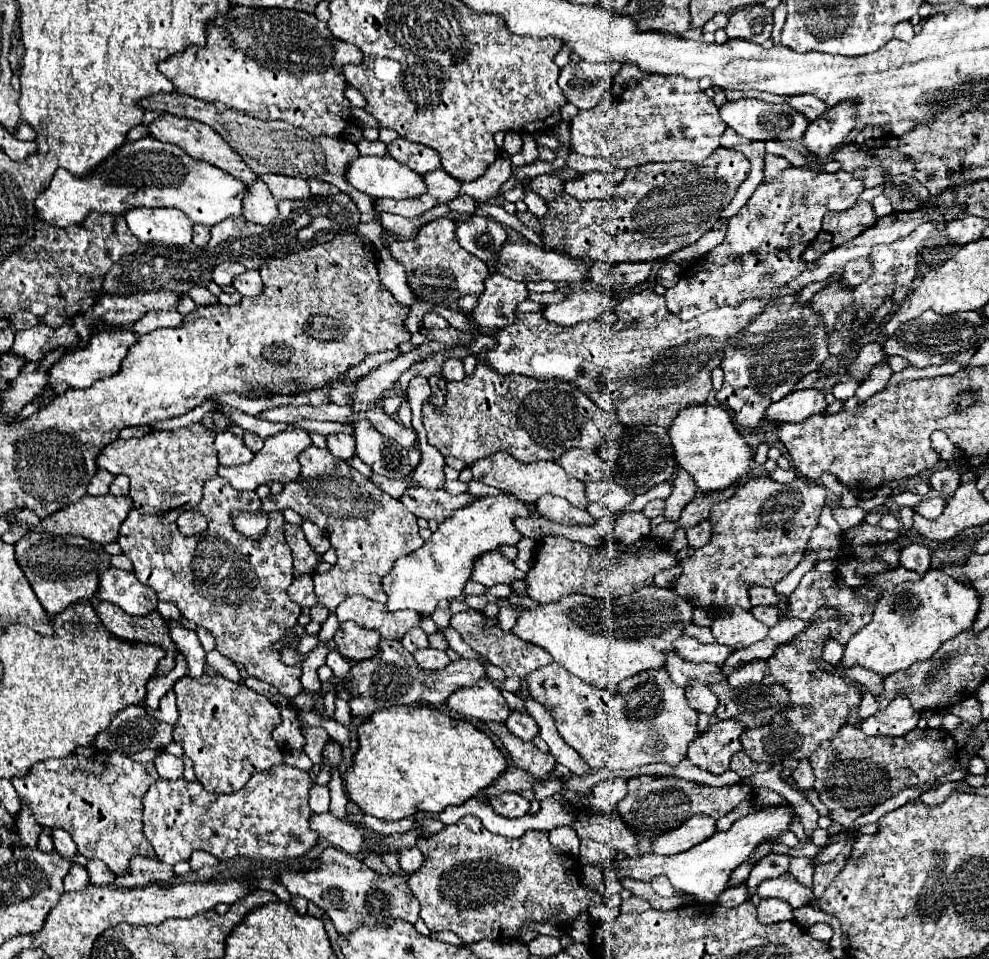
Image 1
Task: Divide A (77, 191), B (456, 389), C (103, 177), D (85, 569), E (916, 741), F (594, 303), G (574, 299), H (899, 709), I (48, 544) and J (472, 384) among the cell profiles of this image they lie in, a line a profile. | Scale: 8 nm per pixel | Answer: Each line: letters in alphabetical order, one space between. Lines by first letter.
A C
B J
D I
E
F G
H

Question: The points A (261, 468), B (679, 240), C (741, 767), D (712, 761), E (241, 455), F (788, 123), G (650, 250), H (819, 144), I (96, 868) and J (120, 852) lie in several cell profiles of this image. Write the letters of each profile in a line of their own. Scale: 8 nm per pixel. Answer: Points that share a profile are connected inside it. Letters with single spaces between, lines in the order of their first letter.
A
B G
C
D
E
F
H
I
J

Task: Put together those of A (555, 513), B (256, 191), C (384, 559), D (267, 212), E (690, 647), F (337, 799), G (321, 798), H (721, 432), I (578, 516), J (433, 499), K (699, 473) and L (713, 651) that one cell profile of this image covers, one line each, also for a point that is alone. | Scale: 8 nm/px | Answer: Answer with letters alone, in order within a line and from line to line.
A I
B D
C
E L
F
G
H K
J

